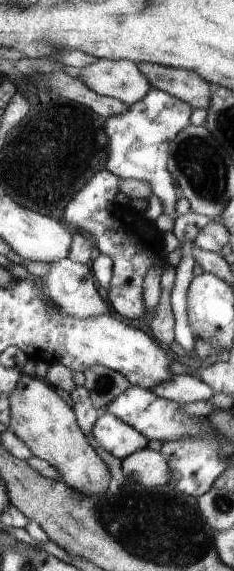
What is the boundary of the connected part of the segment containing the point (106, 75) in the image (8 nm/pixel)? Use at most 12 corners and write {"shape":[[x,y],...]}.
{"shape":[[100,58],[79,79],[129,107],[153,89],[138,64]]}

